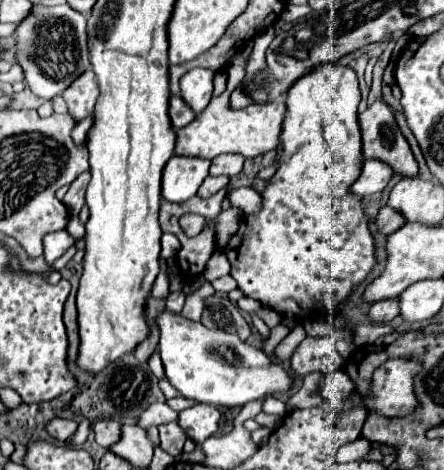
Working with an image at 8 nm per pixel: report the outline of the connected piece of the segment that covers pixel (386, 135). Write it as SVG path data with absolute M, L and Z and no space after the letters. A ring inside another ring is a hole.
M375 100L363 114L359 114L363 134L363 156L383 160L393 172L403 176L417 176L415 156L401 134L389 104Z

